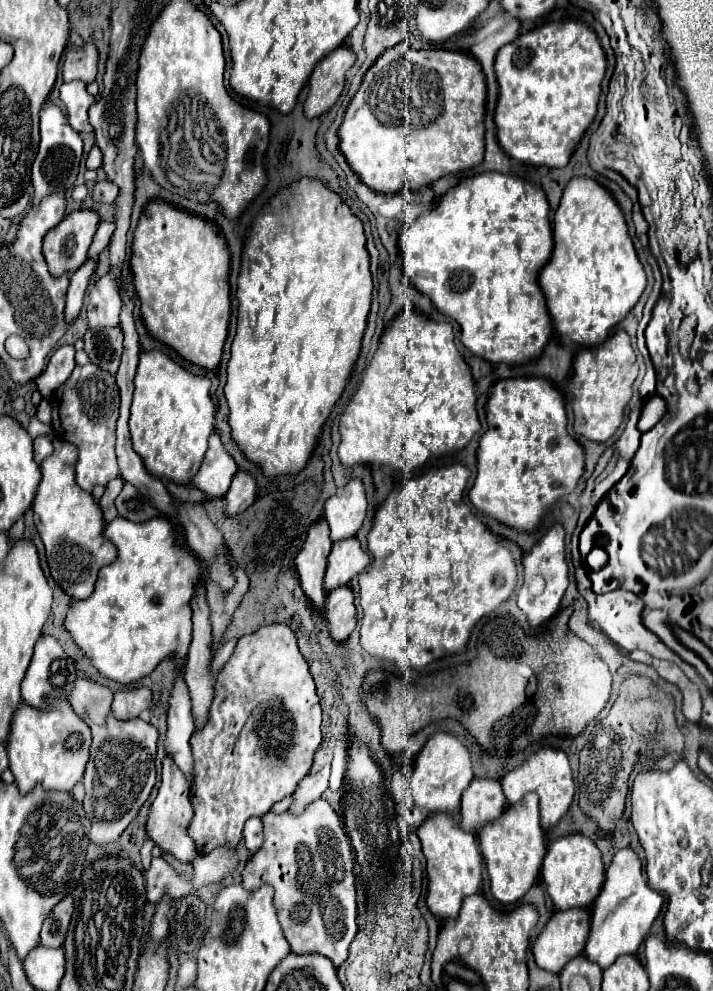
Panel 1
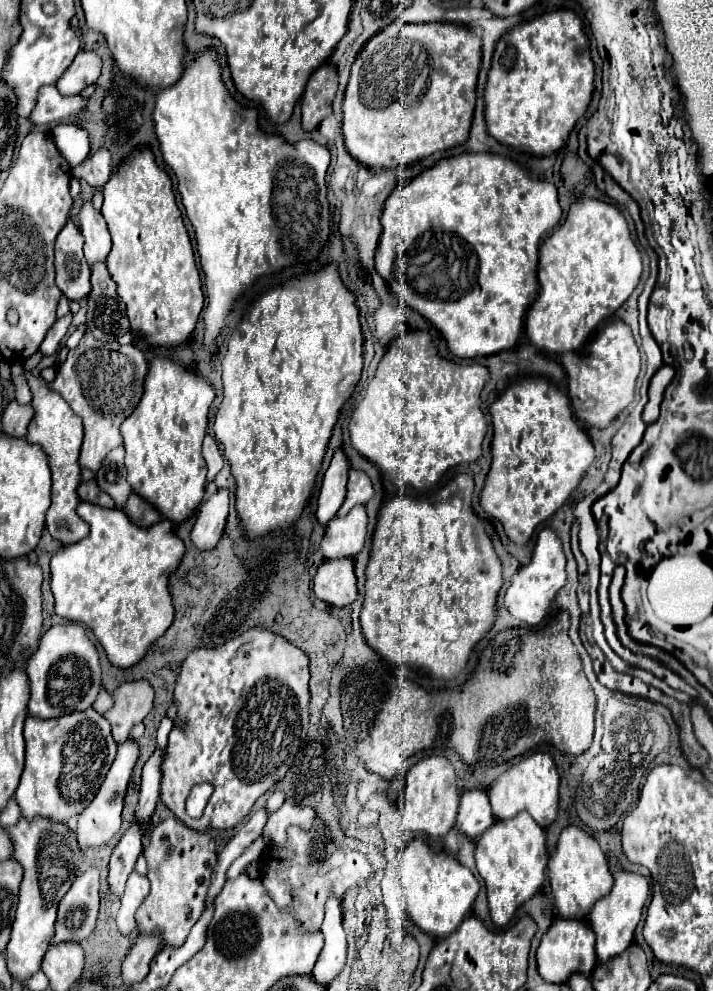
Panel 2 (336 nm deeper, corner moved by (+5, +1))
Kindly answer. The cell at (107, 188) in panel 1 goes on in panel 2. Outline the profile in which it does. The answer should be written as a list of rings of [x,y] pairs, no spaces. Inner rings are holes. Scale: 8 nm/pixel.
[[[100,148],[84,162],[80,162],[76,168],[72,168],[72,176],[84,178],[94,188],[102,188],[106,180],[112,176],[112,158],[108,148]]]

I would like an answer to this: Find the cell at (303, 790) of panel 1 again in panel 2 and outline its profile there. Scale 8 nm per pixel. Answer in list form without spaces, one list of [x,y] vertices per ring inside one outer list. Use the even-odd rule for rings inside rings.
[[[264,810],[254,812],[254,814],[250,816],[250,820],[236,832],[236,836],[224,846],[224,850],[220,852],[218,862],[216,862],[216,866],[214,866],[214,876],[212,876],[212,884],[210,884],[210,888],[208,888],[208,898],[206,898],[206,902],[212,902],[212,900],[218,896],[218,892],[222,890],[222,886],[224,886],[224,882],[226,882],[226,870],[228,870],[228,866],[230,866],[256,838],[260,838],[266,820],[268,820],[268,814],[266,814]]]

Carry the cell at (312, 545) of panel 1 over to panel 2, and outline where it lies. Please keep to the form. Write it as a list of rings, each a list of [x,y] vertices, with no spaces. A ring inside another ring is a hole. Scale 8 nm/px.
[[[338,448],[332,456],[332,462],[324,474],[324,482],[320,488],[320,498],[318,498],[318,510],[316,510],[316,518],[320,524],[328,524],[338,508],[344,502],[346,496],[346,470],[350,470],[348,466],[348,458],[344,454],[342,448]]]

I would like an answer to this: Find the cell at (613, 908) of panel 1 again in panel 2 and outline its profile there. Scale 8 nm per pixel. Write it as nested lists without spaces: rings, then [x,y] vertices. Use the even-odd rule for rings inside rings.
[[[616,872],[614,874],[614,886],[612,892],[606,898],[596,900],[596,904],[592,906],[588,920],[590,926],[596,932],[596,956],[598,962],[606,962],[618,954],[622,954],[626,950],[626,946],[632,942],[634,938],[634,930],[640,922],[642,916],[642,906],[648,898],[648,882],[644,876],[632,874],[632,872]]]

